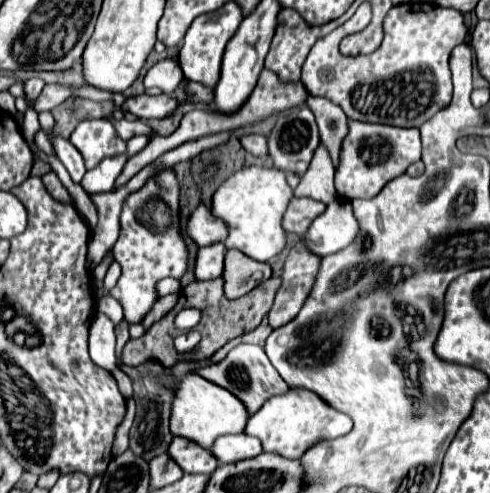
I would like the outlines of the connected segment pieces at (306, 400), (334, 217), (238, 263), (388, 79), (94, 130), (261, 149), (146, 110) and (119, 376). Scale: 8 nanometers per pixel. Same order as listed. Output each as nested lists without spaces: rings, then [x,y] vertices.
[[[289,390],[283,396],[273,396],[269,398],[263,408],[253,414],[245,426],[245,434],[255,436],[261,440],[263,452],[275,452],[283,458],[297,458],[301,456],[311,444],[315,444],[315,440],[325,440],[325,438],[339,438],[349,434],[353,428],[353,420],[323,404],[323,400],[319,400],[319,396],[315,396],[313,392],[307,390]]]
[[[335,198],[327,204],[323,216],[313,220],[309,230],[301,236],[301,242],[311,254],[327,256],[345,248],[345,244],[351,244],[351,240],[355,240],[355,232],[359,232],[359,226],[351,214],[351,202]]]
[[[227,250],[223,268],[223,280],[225,280],[223,288],[227,298],[241,298],[267,278],[271,278],[269,264],[251,260],[249,256],[243,256],[243,252],[239,250]]]
[[[407,2],[401,6],[393,6],[383,20],[385,36],[383,36],[381,46],[371,54],[343,56],[339,52],[341,40],[349,34],[361,32],[363,28],[369,26],[369,22],[371,22],[371,8],[369,8],[369,4],[361,4],[353,18],[349,18],[343,26],[335,28],[331,34],[319,38],[303,64],[301,80],[311,96],[329,98],[331,102],[341,106],[345,116],[351,120],[379,122],[379,124],[401,126],[401,128],[419,128],[423,122],[433,118],[439,110],[449,106],[449,102],[453,98],[449,56],[451,56],[451,50],[457,44],[461,44],[467,36],[467,26],[463,22],[463,16],[453,8],[441,8],[431,2],[427,2],[427,4]]]
[[[105,118],[83,120],[71,134],[71,144],[81,152],[85,168],[95,168],[103,158],[125,152],[125,142]]]
[[[245,134],[245,136],[241,136],[241,146],[255,156],[267,156],[267,138],[265,136]]]
[[[139,94],[139,96],[127,98],[123,102],[123,110],[129,114],[135,114],[137,118],[165,118],[177,110],[177,100],[167,94],[161,94],[161,96]]]
[[[115,368],[113,376],[115,376],[117,384],[119,384],[119,392],[123,394],[123,398],[131,398],[133,396],[133,380],[121,368]]]

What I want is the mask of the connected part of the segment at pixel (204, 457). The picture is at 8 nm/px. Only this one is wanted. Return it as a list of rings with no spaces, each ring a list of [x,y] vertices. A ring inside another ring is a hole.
[[[173,438],[169,444],[167,454],[181,466],[185,474],[205,474],[209,476],[217,468],[215,456],[211,456],[209,450],[201,448],[199,444],[185,440],[185,438]]]

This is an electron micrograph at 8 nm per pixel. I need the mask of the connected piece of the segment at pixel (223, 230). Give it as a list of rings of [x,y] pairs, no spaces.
[[[199,206],[187,220],[187,236],[197,246],[207,246],[223,242],[227,238],[227,226],[223,226],[223,220],[211,216],[205,206]]]

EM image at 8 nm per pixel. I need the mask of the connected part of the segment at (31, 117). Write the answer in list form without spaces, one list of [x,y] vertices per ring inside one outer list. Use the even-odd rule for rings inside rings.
[[[27,108],[25,112],[25,122],[23,122],[23,128],[25,132],[31,136],[35,134],[35,130],[39,128],[39,120],[37,120],[37,112],[33,112],[33,108]]]

